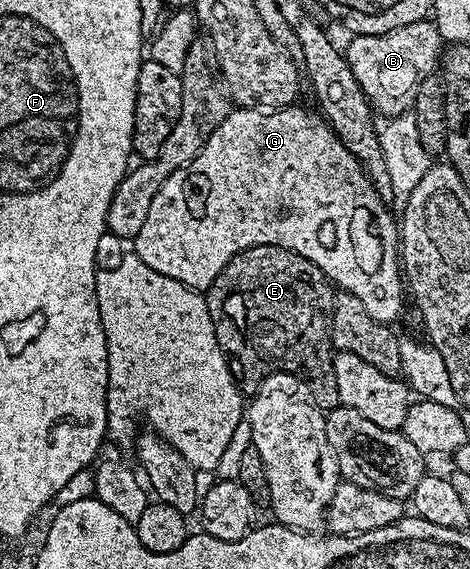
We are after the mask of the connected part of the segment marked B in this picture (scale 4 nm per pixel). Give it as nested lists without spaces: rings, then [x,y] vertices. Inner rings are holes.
[[[431,19],[419,20],[416,24],[390,30],[381,36],[353,35],[348,49],[342,55],[347,60],[358,86],[366,94],[369,104],[381,117],[405,115],[416,101],[418,86],[427,76],[437,71],[442,37],[439,28]]]

